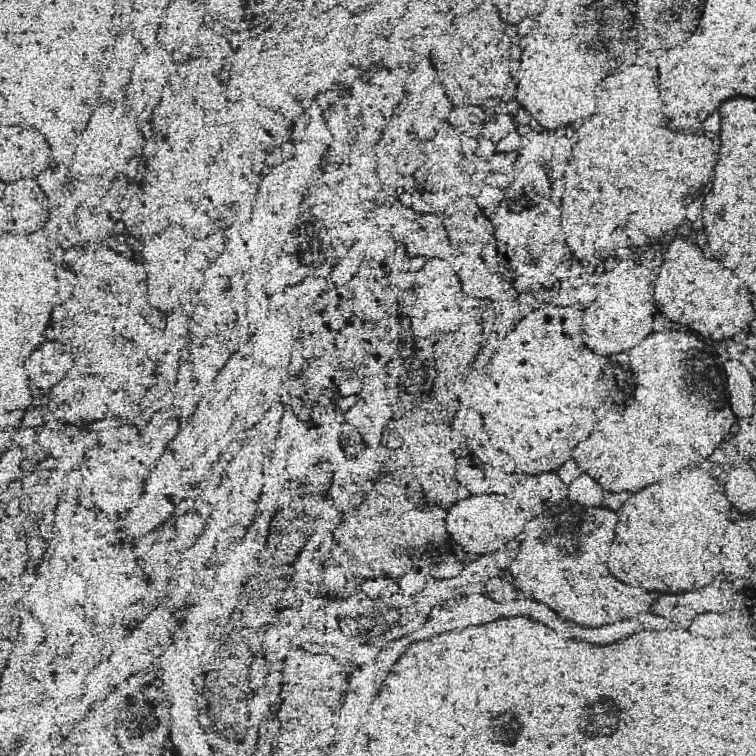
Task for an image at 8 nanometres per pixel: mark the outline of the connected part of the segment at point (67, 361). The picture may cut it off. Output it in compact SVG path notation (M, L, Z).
M43 340L29 352L29 358L25 360L25 372L37 388L49 390L65 378L65 374L71 370L71 364L73 354L67 346L63 346L59 340Z

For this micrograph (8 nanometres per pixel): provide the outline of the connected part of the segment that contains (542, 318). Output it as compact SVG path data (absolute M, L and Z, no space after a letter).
M547 305L523 318L501 352L491 360L487 372L469 384L471 408L465 422L469 450L481 462L501 472L547 472L559 470L575 446L595 431L593 388L601 374L603 358L587 347L581 330L579 308Z

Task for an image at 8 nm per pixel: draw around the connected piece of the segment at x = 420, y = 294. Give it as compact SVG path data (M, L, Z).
M429 258L427 264L415 274L415 282L413 282L411 290L413 290L413 306L409 310L409 318L411 318L413 334L417 338L431 340L431 338L451 332L459 326L463 292L461 292L461 282L453 274L453 268L449 266L449 262Z

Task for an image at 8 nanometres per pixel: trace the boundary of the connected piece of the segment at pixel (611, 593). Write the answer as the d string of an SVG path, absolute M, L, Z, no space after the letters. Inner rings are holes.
M571 498L527 518L519 534L519 550L511 562L513 585L529 600L537 600L581 626L603 626L633 620L645 610L645 590L623 584L609 574L609 546L617 516L607 506L581 506ZM565 572L575 572L573 580Z

